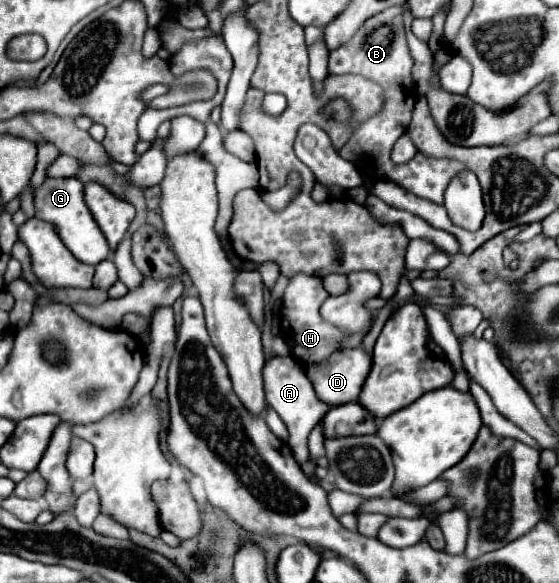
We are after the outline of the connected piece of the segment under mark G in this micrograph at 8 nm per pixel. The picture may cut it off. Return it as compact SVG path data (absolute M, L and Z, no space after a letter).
M76 177L46 178L44 184L34 190L34 208L36 208L36 218L42 218L44 222L50 222L56 226L62 242L80 262L96 266L98 262L110 256L110 248L82 198L82 190L84 190L84 184Z

